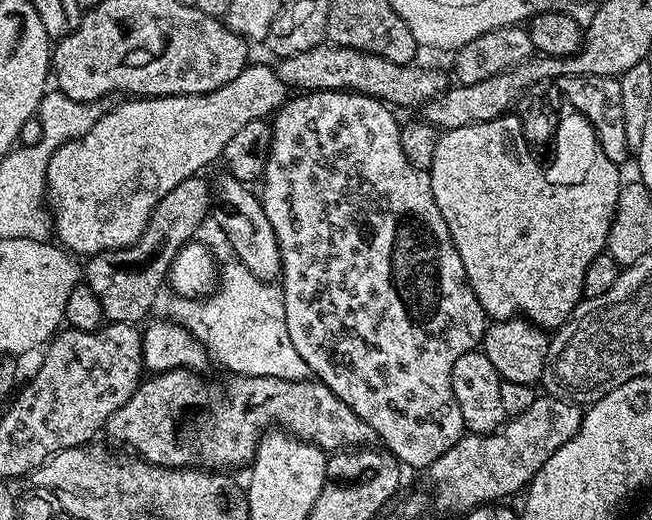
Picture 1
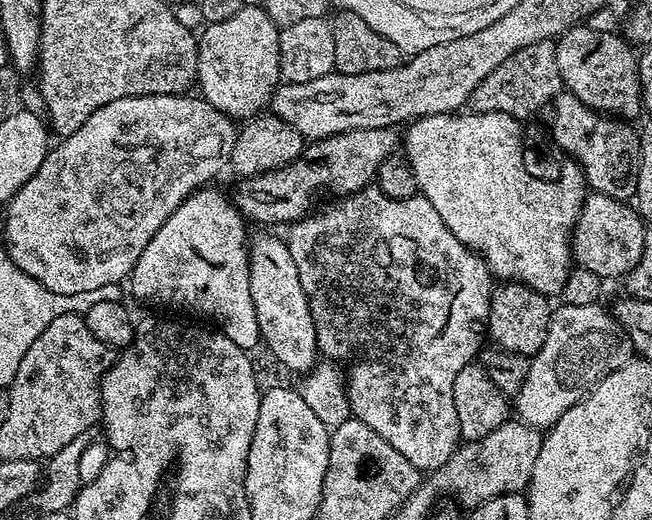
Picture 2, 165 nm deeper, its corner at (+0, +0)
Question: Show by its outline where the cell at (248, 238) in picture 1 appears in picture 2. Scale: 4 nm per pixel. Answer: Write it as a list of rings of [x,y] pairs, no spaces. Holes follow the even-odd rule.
[[[255,235],[249,243],[248,263],[250,294],[254,301],[261,341],[288,369],[299,374],[311,371],[318,360],[317,332],[301,279],[298,278],[298,268],[287,243],[281,237]]]

